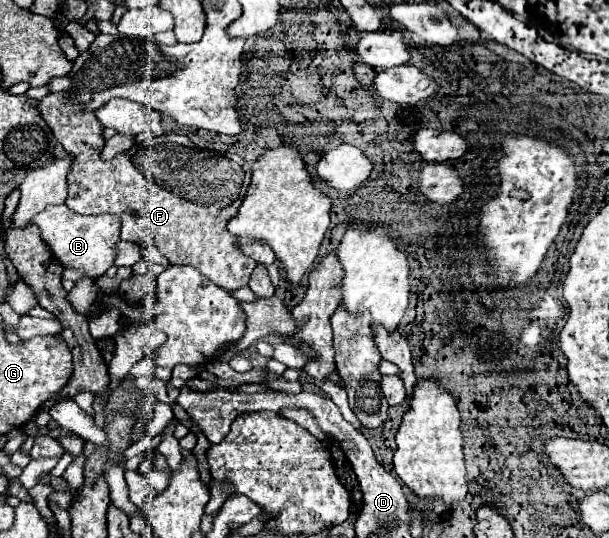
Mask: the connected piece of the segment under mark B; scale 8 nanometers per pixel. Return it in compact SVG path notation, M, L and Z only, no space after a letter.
M48 205L42 213L34 217L34 223L40 227L44 243L50 247L54 257L74 269L82 269L88 277L96 279L114 265L116 245L120 243L120 219L118 215L78 215L66 205Z

